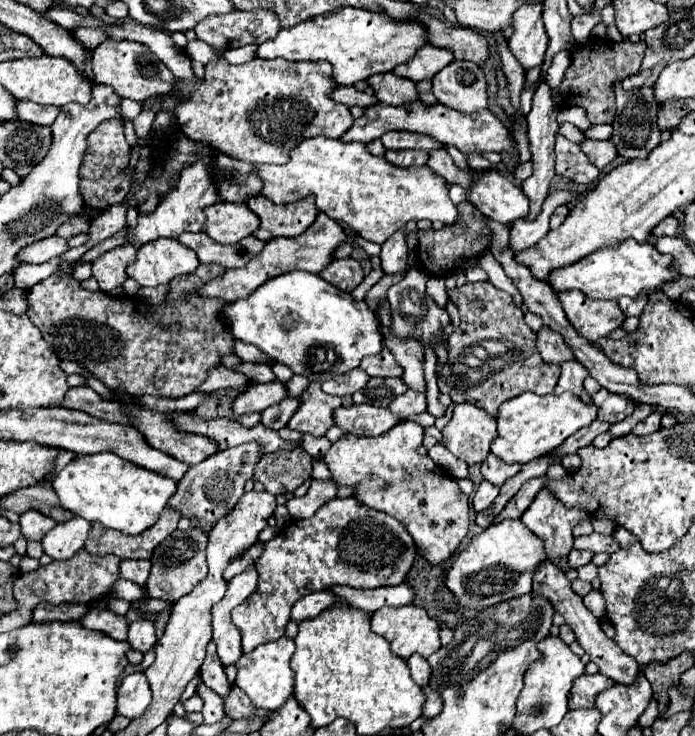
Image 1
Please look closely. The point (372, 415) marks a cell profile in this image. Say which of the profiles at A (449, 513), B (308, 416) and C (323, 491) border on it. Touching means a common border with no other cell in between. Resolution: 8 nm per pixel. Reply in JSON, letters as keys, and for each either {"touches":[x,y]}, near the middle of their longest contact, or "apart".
{"A":{"touches":[374,435]},"B":{"touches":[338,407]},"C":"apart"}

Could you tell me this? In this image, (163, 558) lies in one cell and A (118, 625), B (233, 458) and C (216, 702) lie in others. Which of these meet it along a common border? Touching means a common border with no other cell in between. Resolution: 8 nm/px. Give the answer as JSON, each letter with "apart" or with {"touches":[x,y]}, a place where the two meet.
{"A":"apart","B":{"touches":[199,528]},"C":"apart"}

